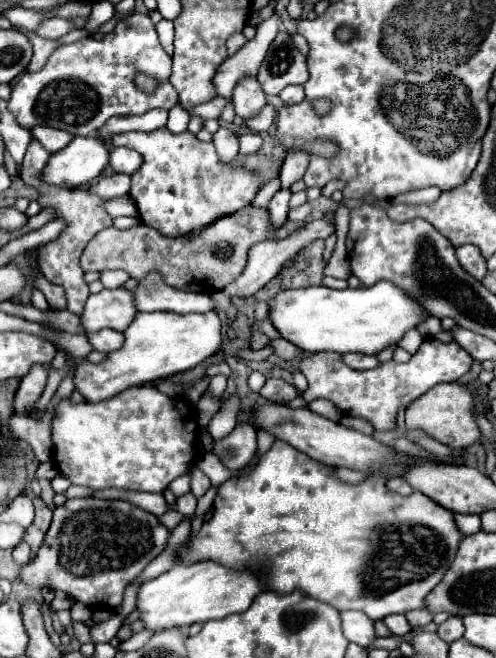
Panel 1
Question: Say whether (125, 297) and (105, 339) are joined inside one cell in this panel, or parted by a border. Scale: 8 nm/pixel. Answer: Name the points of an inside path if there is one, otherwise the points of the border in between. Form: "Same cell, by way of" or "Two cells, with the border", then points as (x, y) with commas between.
Two cells, with the border (86, 334), (97, 332), (104, 328), (111, 328), (112, 330), (123, 333)

